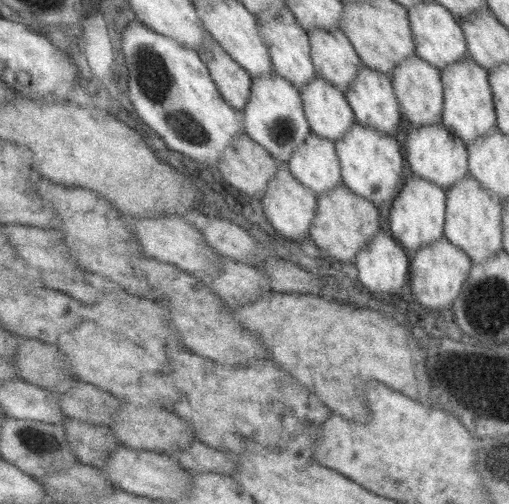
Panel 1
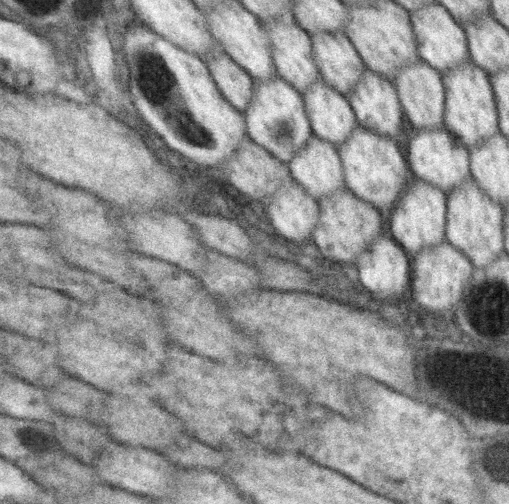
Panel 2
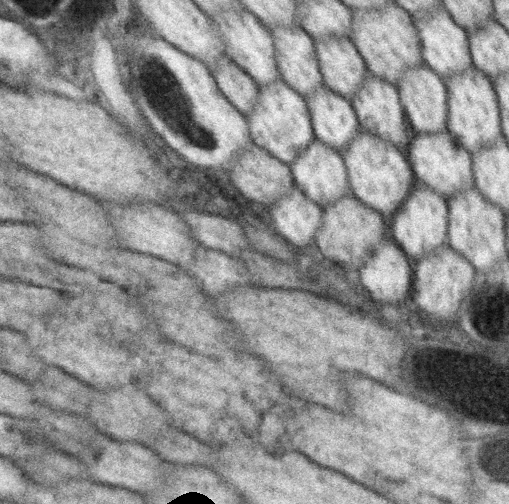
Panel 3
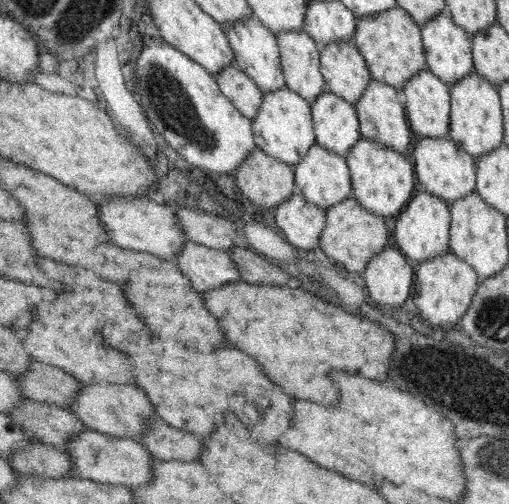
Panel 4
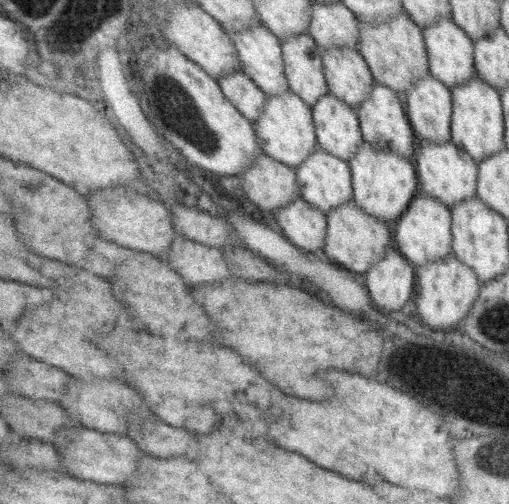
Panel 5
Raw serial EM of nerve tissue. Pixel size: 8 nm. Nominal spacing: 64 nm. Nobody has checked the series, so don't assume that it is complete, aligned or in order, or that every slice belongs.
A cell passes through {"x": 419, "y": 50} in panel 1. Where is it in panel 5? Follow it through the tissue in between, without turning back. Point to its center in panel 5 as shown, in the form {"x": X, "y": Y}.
{"x": 452, "y": 55}

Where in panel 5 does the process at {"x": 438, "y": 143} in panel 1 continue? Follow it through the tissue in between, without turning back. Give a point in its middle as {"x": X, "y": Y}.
{"x": 450, "y": 176}

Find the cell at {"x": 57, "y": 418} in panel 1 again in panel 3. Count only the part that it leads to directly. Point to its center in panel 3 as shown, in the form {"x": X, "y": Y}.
{"x": 3, "y": 393}

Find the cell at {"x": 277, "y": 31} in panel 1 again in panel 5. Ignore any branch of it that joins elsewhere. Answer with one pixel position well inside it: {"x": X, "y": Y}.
{"x": 305, "y": 60}

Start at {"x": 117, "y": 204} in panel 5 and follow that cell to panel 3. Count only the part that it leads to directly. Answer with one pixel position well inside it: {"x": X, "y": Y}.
{"x": 147, "y": 229}

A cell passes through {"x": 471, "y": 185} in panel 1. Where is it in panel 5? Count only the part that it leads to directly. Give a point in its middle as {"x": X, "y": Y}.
{"x": 482, "y": 238}

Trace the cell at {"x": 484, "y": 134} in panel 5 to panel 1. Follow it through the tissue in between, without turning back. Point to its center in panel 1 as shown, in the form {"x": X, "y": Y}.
{"x": 469, "y": 110}

